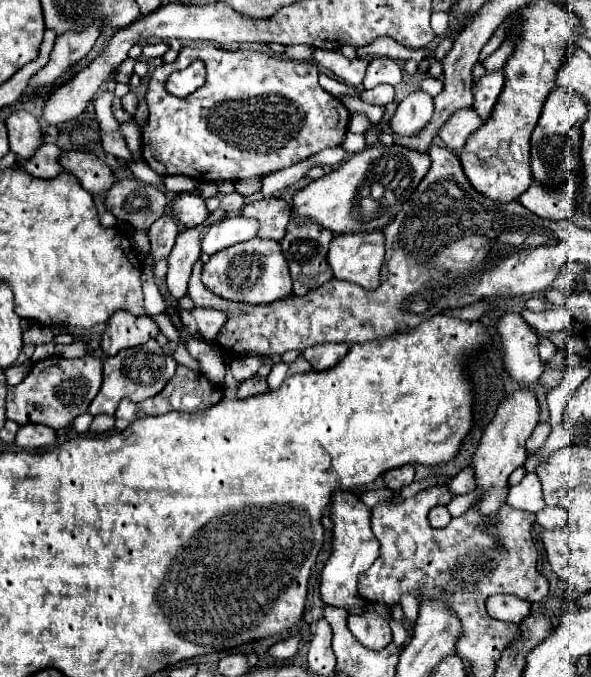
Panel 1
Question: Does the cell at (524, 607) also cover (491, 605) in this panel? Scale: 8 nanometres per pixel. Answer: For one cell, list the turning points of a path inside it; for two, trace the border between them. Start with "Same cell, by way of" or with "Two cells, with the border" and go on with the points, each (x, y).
Same cell, by way of (509, 610)

